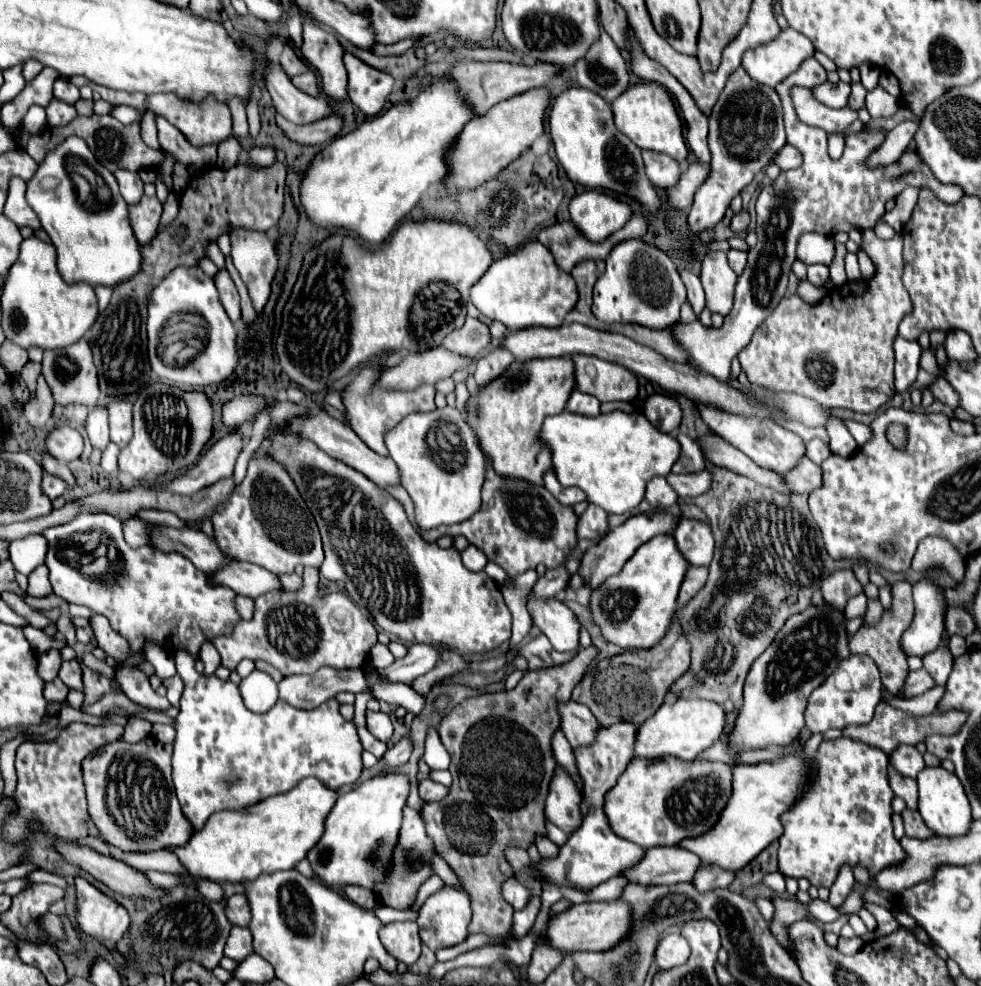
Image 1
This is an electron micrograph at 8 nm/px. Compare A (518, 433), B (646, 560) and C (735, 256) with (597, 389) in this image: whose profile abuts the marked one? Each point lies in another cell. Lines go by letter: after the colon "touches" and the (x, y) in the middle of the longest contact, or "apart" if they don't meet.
A: touches (572, 371)
B: apart
C: apart

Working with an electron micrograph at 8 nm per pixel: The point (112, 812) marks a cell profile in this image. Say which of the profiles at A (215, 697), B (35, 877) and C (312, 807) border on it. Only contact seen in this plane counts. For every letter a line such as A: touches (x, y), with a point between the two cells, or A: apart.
A: touches (177, 797)
B: apart
C: touches (183, 845)

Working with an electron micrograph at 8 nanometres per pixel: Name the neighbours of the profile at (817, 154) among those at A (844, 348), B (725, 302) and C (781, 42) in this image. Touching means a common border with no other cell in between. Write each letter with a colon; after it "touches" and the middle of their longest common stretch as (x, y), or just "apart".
A: touches (758, 326)
B: touches (733, 298)
C: touches (793, 72)

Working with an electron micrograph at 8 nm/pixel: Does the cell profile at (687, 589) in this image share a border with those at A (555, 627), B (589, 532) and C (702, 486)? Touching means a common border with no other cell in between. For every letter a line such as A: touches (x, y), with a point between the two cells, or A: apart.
A: apart
B: apart
C: apart

